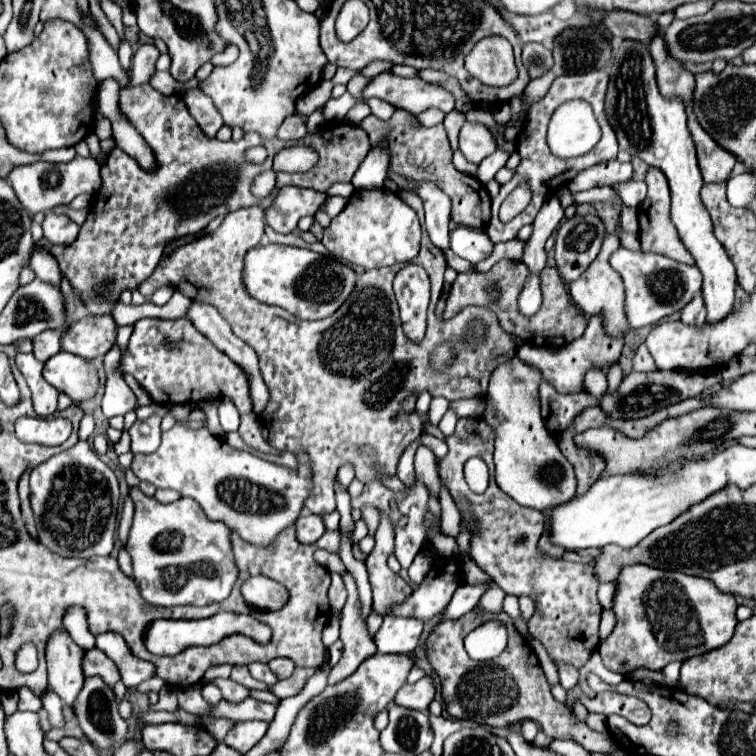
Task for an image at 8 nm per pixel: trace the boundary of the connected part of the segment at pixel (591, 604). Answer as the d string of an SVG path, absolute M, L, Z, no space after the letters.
M460 418L454 434L446 438L448 454L438 464L440 480L460 510L462 526L470 532L470 558L500 588L504 588L504 592L508 586L508 590L522 590L522 594L530 596L536 604L536 612L528 622L530 634L546 646L554 662L562 660L580 668L598 646L598 622L602 606L596 598L598 582L594 580L594 570L590 564L568 562L564 558L542 554L538 550L538 540L544 530L542 512L516 504L496 486L494 478L490 478L490 486L484 494L474 494L468 488L462 472L468 458L480 456L488 464L490 474L494 472L494 438L496 434L486 420Z

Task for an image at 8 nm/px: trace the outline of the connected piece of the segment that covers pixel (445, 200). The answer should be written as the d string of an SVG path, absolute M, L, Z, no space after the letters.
M432 182L414 184L416 196L424 202L426 212L426 230L430 234L430 240L440 248L448 248L448 232L450 232L450 198L436 188Z

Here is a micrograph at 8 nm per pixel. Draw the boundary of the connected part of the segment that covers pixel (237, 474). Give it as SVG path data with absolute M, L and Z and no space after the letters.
M180 424L162 434L162 444L156 452L134 454L130 468L140 480L156 488L178 490L182 496L194 498L208 518L224 522L252 544L272 544L276 534L300 516L312 488L304 454L298 456L298 472L290 472L250 452L228 448L224 440L214 438L206 428L192 430Z

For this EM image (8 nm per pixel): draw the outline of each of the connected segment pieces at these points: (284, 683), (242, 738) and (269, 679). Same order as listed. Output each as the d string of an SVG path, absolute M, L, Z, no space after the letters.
M296 668L290 678L278 680L274 686L270 686L270 692L280 700L288 698L288 696L294 696L296 692L302 690L304 682L308 680L308 676L312 676L312 672L316 672L316 668Z
M262 720L238 722L236 728L232 728L224 738L224 744L228 744L230 748L238 748L238 752L246 754L252 746L260 742L260 738L264 738L266 730L268 730L268 722Z
M252 662L252 664L248 664L248 670L250 670L252 678L262 680L262 682L266 682L266 684L274 684L274 682L278 680L278 678L272 674L270 666L264 664L264 662Z

